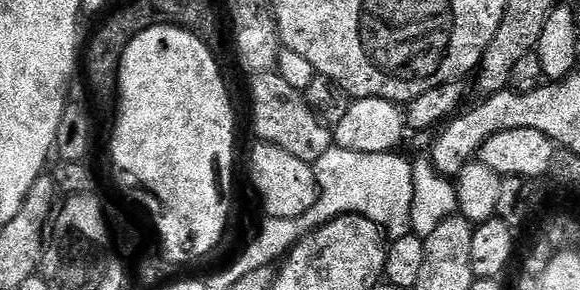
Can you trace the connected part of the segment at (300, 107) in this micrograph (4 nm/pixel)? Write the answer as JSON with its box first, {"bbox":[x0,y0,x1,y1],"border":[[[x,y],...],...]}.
{"bbox":[250,72,332,160],"border":[[[276,72],[253,75],[254,83],[250,86],[250,94],[254,97],[254,130],[259,134],[262,142],[271,142],[274,146],[282,146],[292,156],[300,156],[307,160],[314,160],[320,153],[318,138],[329,143],[332,138],[331,131],[322,128],[318,134],[320,120],[306,105],[303,91],[292,88],[288,80],[281,78]]]}

